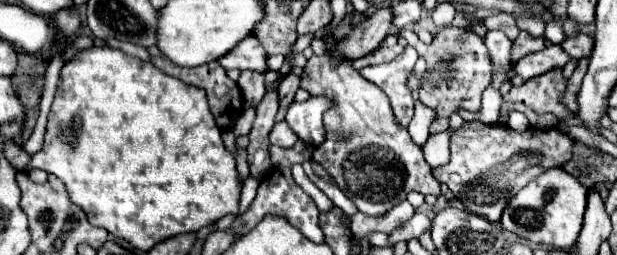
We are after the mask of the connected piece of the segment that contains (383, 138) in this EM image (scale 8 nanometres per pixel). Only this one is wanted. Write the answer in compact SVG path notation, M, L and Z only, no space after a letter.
M326 28L326 32L326 54L308 60L300 84L300 88L312 96L324 94L336 104L324 114L326 140L312 152L312 160L318 162L346 198L368 216L384 216L406 200L408 192L440 196L440 182L432 176L432 168L426 164L422 150L412 142L408 130L398 126L388 96L376 84L364 80L360 72L352 68L352 62L336 62L330 54L336 40L330 28Z

